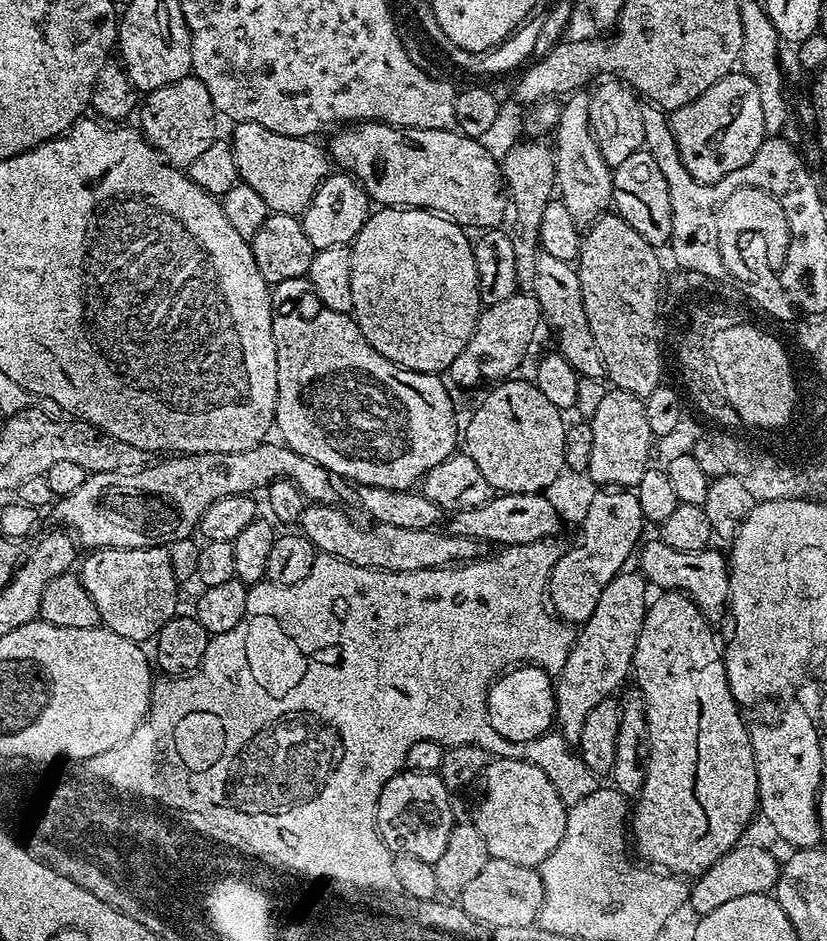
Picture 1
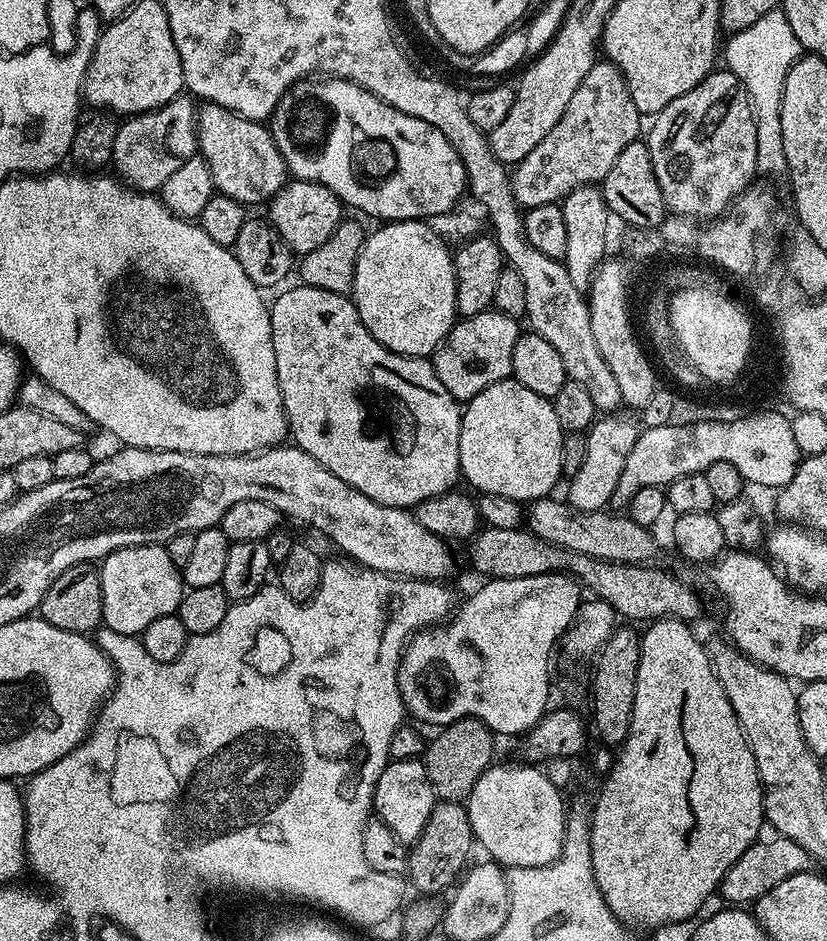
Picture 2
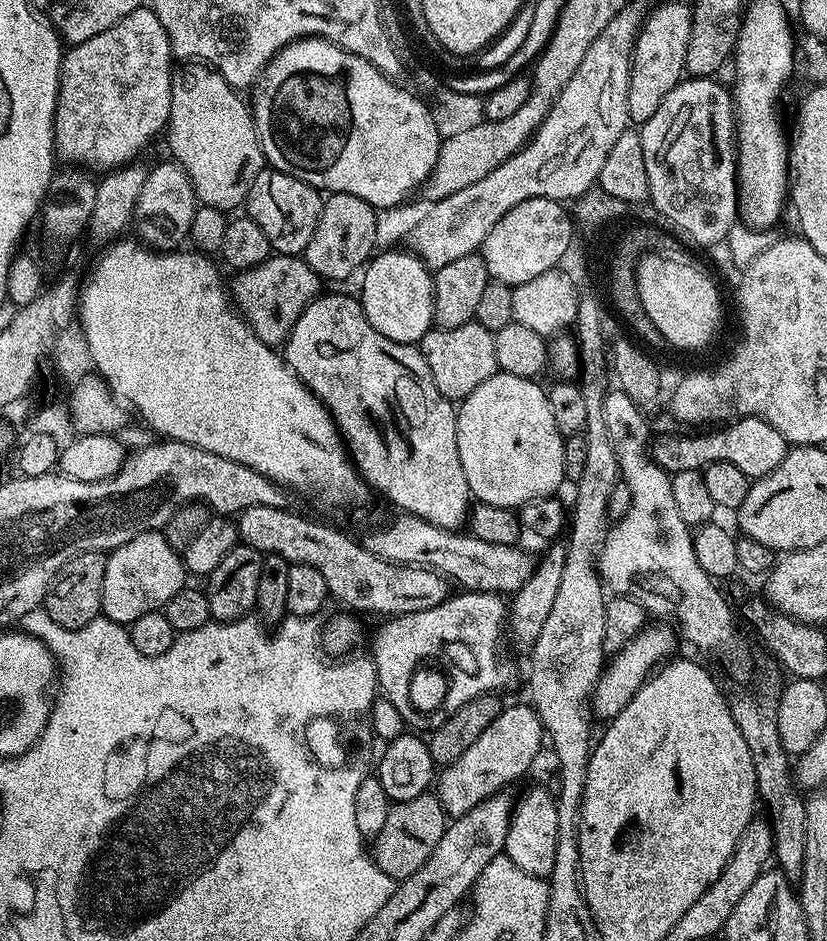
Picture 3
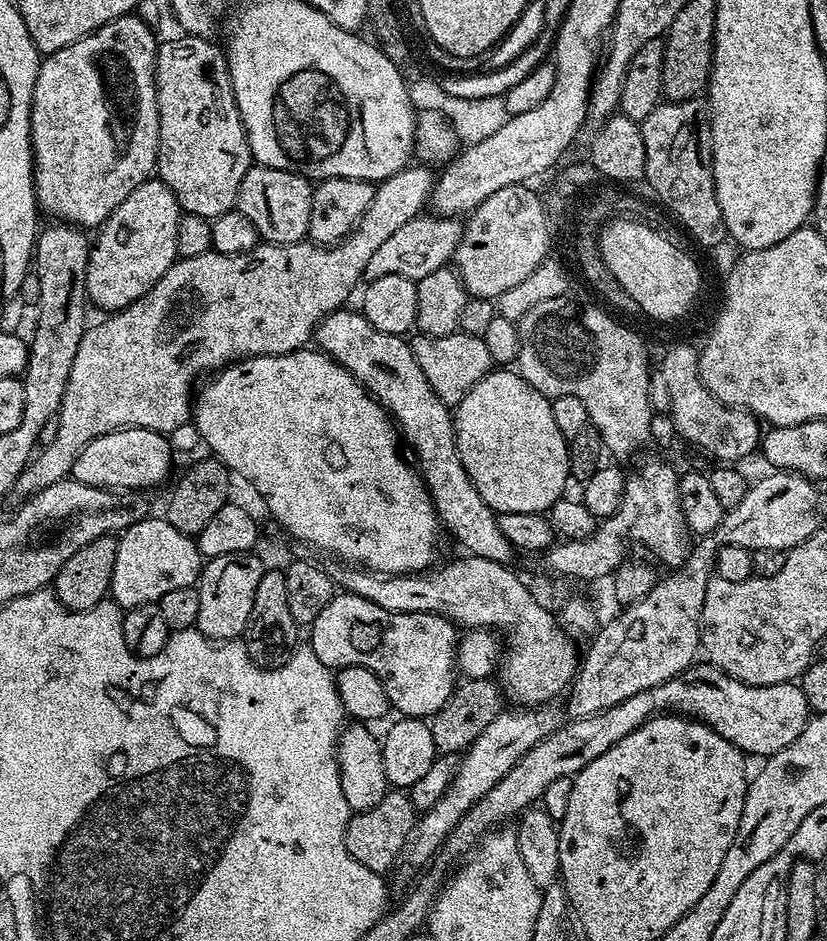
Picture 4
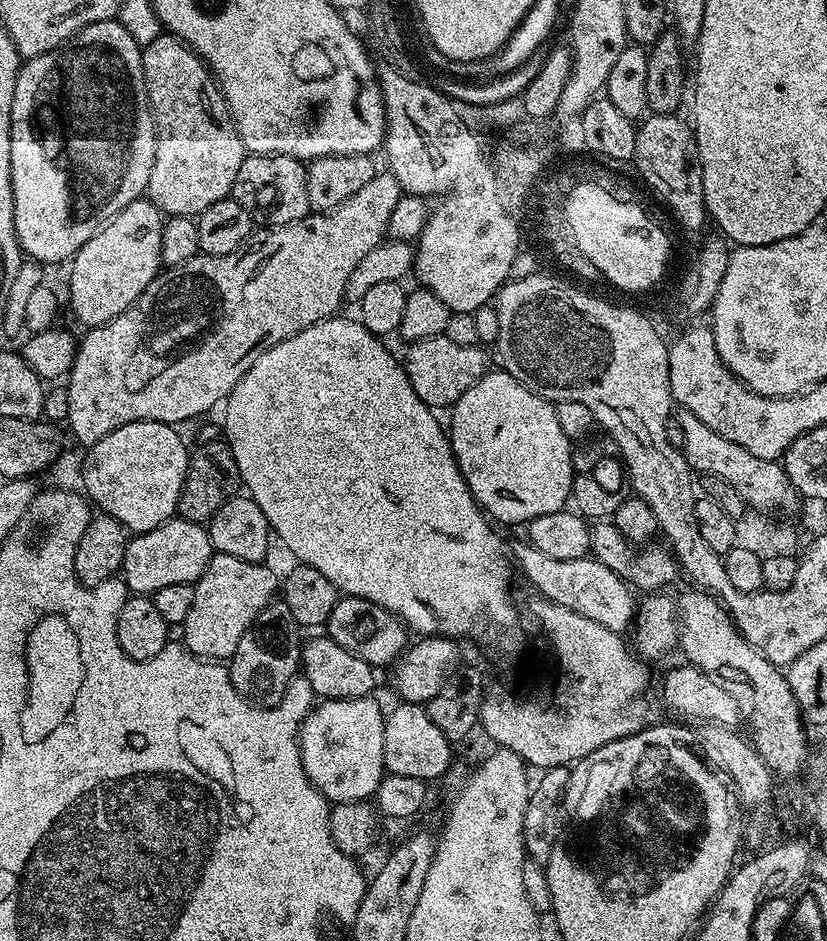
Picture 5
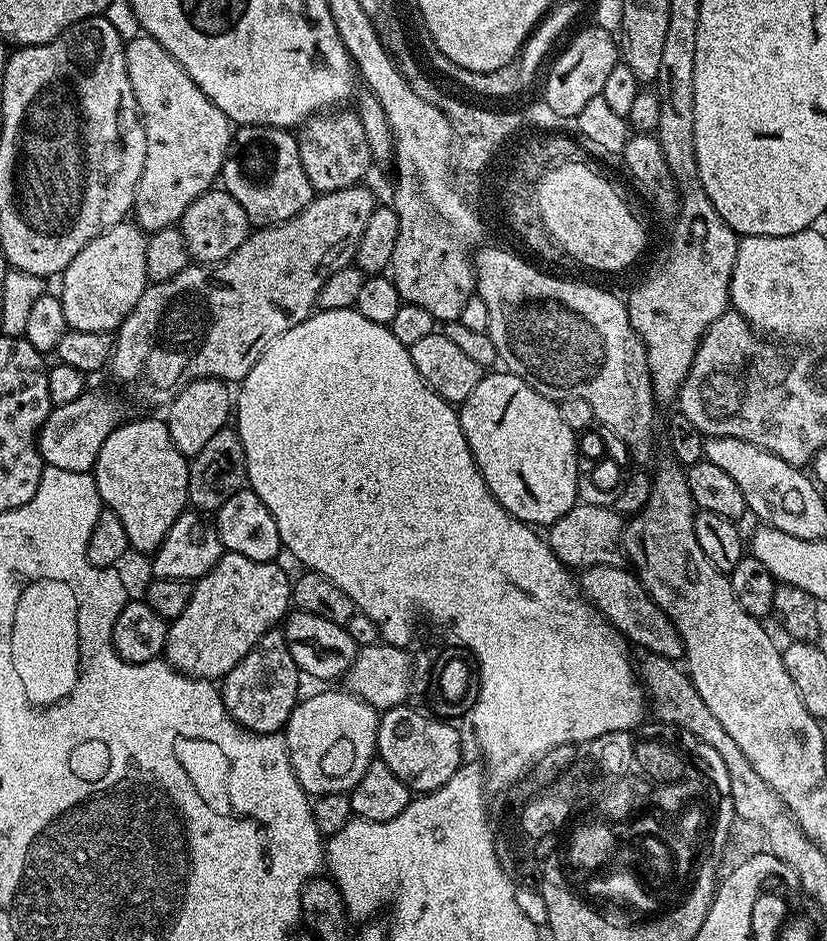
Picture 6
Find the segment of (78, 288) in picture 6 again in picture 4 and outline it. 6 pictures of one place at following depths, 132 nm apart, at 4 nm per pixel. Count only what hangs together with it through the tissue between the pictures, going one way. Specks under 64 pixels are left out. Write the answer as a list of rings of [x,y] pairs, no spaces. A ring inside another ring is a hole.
[[[159,178],[142,182],[122,206],[118,206],[108,215],[108,219],[100,225],[94,236],[94,243],[88,250],[88,269],[86,270],[86,296],[105,313],[111,314],[129,306],[138,298],[142,298],[156,285],[158,278],[170,270],[178,257],[178,222],[182,215],[179,202],[174,198],[170,186],[166,186]]]

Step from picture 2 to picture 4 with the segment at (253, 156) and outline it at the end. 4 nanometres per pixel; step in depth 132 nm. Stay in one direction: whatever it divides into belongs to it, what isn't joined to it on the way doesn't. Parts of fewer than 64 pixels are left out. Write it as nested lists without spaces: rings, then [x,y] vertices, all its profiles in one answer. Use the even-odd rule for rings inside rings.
[[[176,34],[173,40],[159,41],[156,49],[156,101],[158,102],[158,114],[160,115],[160,149],[156,155],[156,172],[158,178],[174,194],[174,198],[179,202],[181,209],[189,216],[206,216],[215,218],[233,211],[236,208],[238,190],[242,186],[242,178],[246,178],[248,169],[253,167],[252,151],[248,145],[248,135],[244,129],[244,123],[240,117],[240,111],[234,98],[232,80],[228,76],[228,58],[223,47],[220,48],[209,37],[189,36],[187,34]]]

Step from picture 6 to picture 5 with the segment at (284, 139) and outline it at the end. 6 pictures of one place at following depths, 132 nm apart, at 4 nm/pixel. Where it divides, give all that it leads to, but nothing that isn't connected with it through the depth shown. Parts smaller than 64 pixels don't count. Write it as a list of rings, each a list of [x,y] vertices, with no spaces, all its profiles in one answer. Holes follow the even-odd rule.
[[[245,155],[242,162],[242,170],[238,170],[238,178],[234,178],[231,199],[237,200],[249,214],[253,221],[260,226],[281,228],[283,224],[289,224],[309,215],[308,199],[306,198],[306,182],[308,181],[307,167],[301,161],[289,156],[257,156]]]

